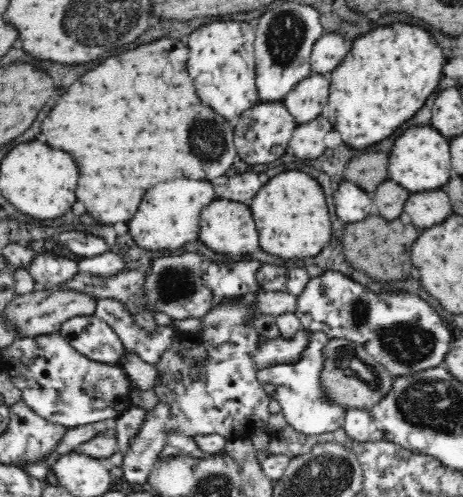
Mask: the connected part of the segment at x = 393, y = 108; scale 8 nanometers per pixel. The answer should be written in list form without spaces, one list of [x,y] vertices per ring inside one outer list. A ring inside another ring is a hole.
[[[395,23],[391,27],[373,29],[353,41],[351,51],[345,55],[339,67],[335,67],[335,71],[331,73],[329,103],[323,113],[327,113],[333,127],[341,133],[345,145],[353,149],[365,149],[393,135],[393,131],[397,131],[403,121],[411,119],[415,111],[421,109],[425,99],[437,89],[437,83],[443,77],[443,63],[445,63],[445,57],[441,53],[441,47],[421,27],[417,29],[403,23]]]

